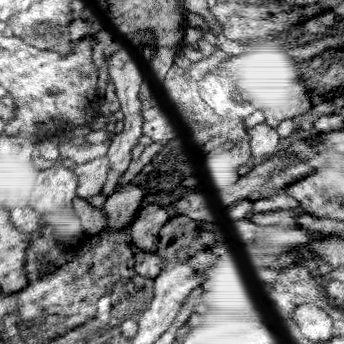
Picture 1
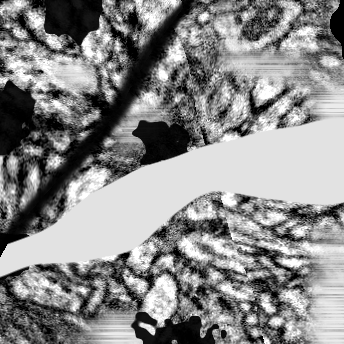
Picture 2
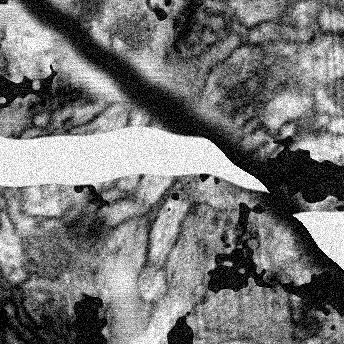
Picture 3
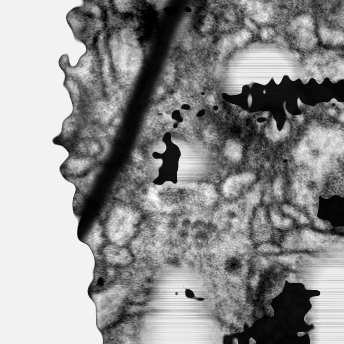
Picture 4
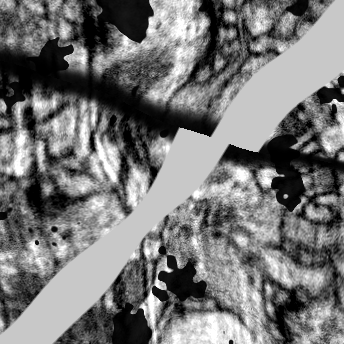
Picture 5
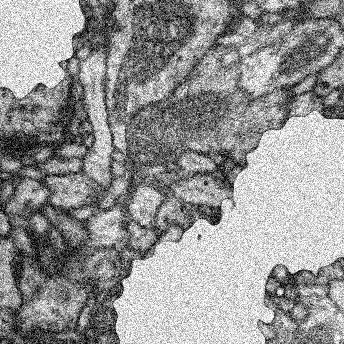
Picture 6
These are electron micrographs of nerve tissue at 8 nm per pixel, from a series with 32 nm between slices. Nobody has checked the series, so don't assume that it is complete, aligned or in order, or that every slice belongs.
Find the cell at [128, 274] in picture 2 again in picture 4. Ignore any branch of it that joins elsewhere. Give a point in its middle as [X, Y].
[118, 258]

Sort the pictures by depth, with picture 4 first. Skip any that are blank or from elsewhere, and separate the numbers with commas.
4, 3, 5, 1, 6, 2

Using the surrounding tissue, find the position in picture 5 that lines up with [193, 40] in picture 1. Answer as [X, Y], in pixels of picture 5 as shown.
[225, 40]

